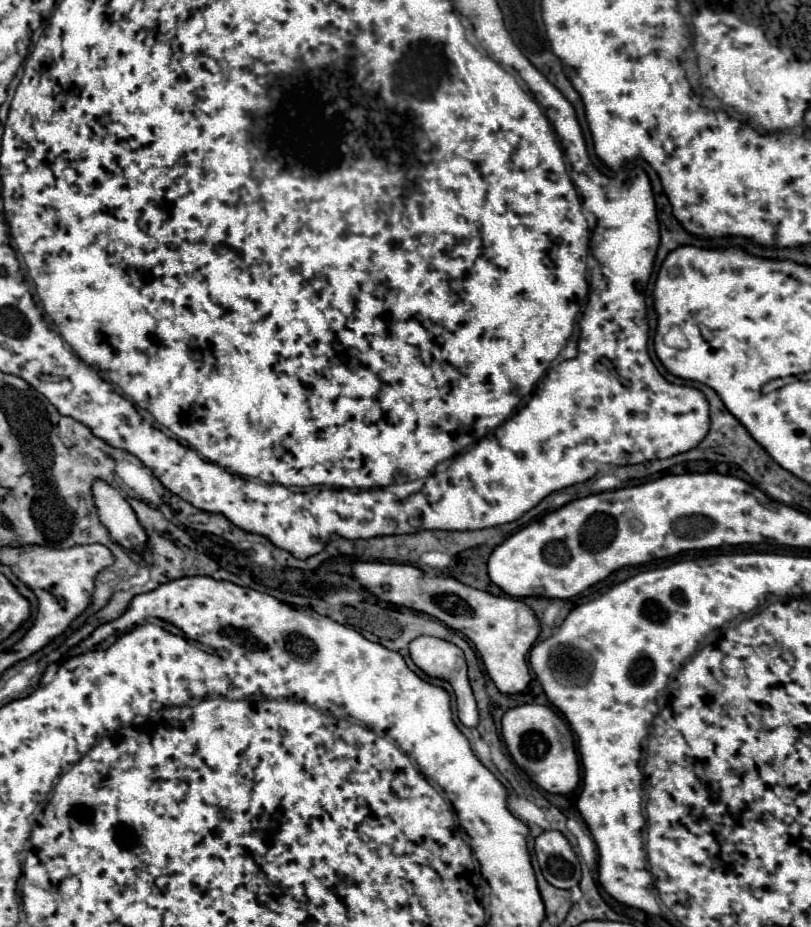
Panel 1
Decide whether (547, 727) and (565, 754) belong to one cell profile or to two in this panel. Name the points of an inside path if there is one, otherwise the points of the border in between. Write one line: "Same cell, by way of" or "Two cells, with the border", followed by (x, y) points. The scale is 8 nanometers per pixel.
Same cell, by way of (556, 743)

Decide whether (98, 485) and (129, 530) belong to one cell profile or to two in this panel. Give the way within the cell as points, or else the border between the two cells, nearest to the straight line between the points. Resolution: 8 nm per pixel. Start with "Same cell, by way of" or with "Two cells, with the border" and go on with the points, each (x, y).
Same cell, by way of (117, 508)

